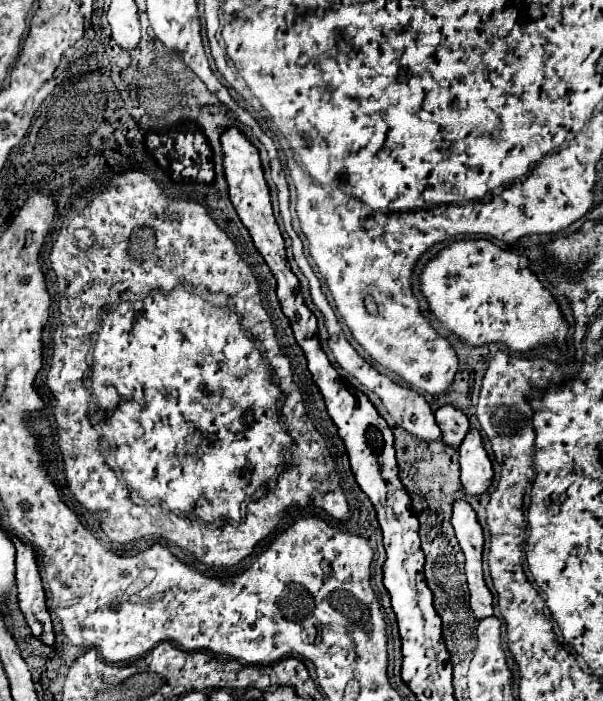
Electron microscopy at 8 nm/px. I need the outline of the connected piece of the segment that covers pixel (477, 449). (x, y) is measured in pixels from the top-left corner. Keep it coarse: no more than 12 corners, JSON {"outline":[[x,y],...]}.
{"outline":[[471,428],[459,446],[463,490],[483,494],[493,466]]}

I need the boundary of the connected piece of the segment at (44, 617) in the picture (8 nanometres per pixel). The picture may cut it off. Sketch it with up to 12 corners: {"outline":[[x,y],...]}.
{"outline":[[13,534],[15,580],[33,634],[53,646],[35,550]]}

